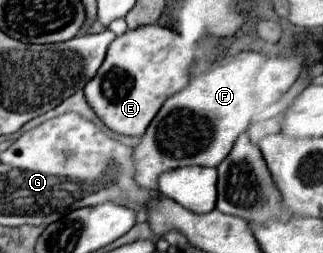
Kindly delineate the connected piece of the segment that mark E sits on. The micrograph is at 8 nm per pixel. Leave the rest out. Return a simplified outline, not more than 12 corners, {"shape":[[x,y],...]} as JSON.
{"shape":[[180,34],[118,36],[84,86],[106,128],[142,136],[198,56]]}

